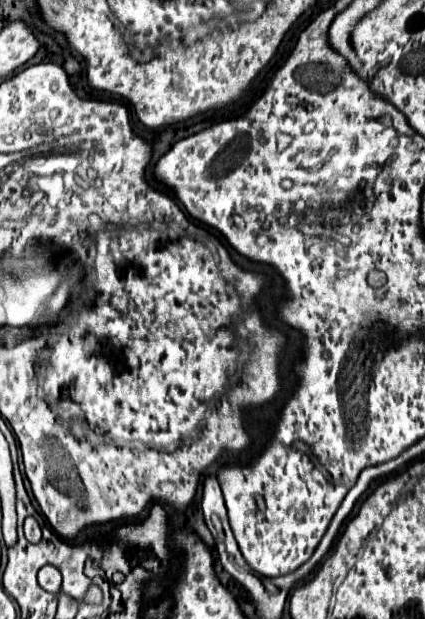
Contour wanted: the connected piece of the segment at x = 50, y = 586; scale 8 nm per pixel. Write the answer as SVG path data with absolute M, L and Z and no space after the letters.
M45 565L45 569L39 569L39 585L49 593L61 591L61 573L53 565Z

